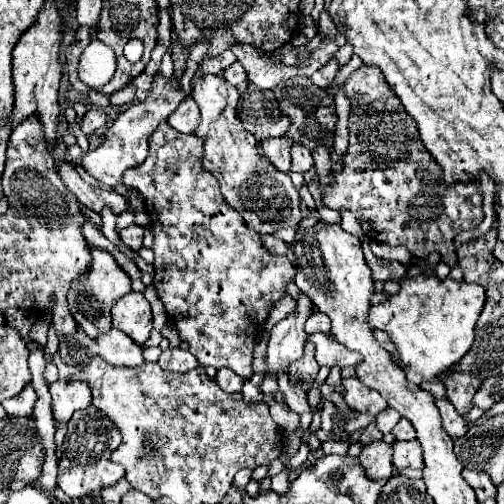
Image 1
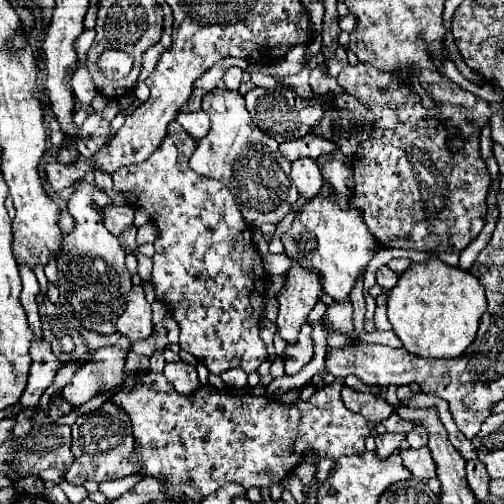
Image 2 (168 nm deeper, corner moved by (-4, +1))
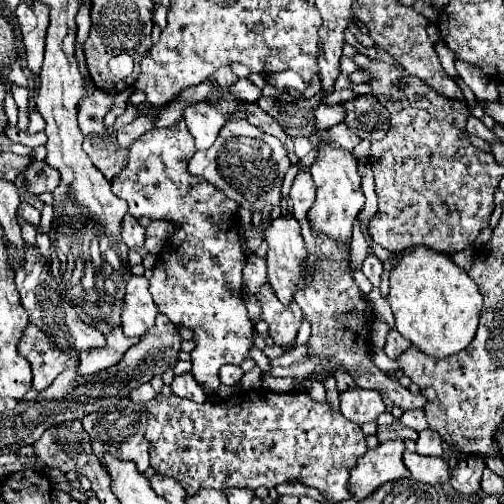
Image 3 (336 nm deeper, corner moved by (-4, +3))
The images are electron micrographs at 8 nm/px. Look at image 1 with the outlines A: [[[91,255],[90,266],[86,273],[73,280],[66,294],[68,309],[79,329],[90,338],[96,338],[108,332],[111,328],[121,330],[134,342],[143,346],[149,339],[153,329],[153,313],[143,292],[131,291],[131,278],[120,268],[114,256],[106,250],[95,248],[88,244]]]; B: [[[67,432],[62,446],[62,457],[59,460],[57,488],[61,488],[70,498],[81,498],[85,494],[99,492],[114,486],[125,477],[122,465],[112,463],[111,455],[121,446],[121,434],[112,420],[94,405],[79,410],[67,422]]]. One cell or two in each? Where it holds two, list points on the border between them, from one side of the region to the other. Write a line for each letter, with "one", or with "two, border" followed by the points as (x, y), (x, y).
A: two, border (131, 291), (128, 291), (111, 308), (110, 325), (112, 327)
B: one

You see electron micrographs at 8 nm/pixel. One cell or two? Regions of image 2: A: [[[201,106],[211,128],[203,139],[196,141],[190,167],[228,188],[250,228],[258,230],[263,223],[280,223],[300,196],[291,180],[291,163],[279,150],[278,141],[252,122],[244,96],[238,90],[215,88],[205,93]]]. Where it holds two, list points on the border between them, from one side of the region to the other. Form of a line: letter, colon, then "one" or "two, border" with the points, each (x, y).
A: one

